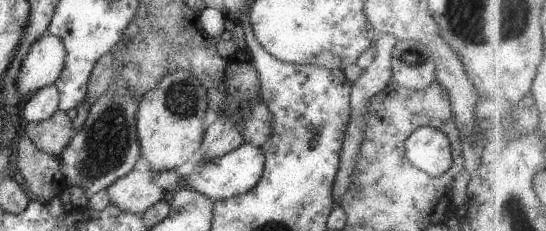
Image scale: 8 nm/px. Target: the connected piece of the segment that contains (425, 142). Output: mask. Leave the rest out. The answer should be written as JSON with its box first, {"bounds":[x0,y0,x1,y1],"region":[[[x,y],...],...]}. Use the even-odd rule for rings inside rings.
{"bounds":[404,126,453,177],"region":[[[432,126],[416,128],[404,140],[406,158],[432,177],[444,174],[453,163],[449,138]]]}

